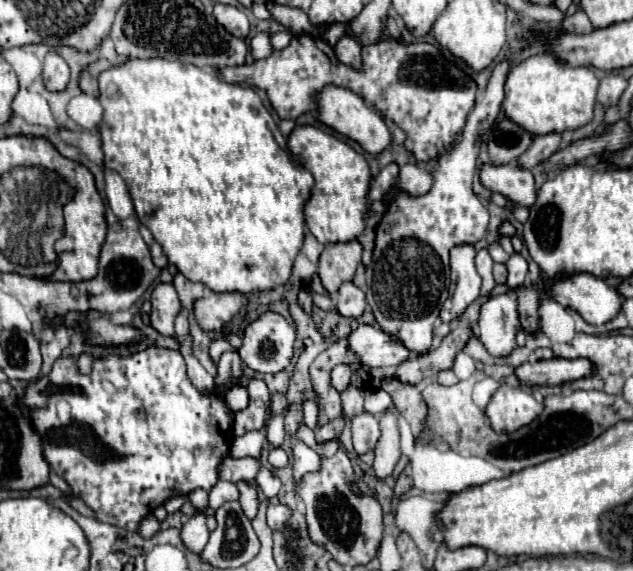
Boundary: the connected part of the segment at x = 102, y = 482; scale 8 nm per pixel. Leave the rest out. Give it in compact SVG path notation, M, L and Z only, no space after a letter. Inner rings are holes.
M148 346L146 350L128 354L128 356L116 356L110 354L106 358L94 360L92 362L92 372L90 374L80 374L76 368L76 360L78 356L60 356L56 360L56 364L52 366L50 374L44 378L38 378L34 382L30 382L26 388L22 390L12 390L12 400L16 404L22 404L26 408L26 416L34 428L34 432L40 436L42 440L42 454L46 458L46 462L50 464L50 468L68 482L68 486L72 488L72 494L82 498L86 502L86 506L94 512L94 518L98 522L106 522L130 532L138 532L140 522L152 514L152 510L156 510L158 506L162 506L166 500L174 498L174 496L186 496L196 488L202 490L212 490L216 486L216 482L220 480L220 464L222 460L228 456L232 440L234 440L234 432L232 432L232 410L228 408L228 404L224 402L224 398L218 392L200 392L188 378L186 374L186 362L182 358L182 354L178 350L170 350L170 348L158 348L158 346Z

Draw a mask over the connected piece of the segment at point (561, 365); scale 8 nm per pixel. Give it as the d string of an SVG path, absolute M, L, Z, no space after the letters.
M550 358L550 360L538 360L534 364L526 362L516 368L516 378L524 386L532 384L566 384L572 380L586 378L594 372L594 364L584 358L576 360L564 360L564 358Z

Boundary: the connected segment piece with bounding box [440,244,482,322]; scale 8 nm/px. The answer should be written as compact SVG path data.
M458 244L450 252L452 262L452 284L450 284L450 298L442 304L440 318L442 322L452 322L460 316L478 296L482 278L474 264L476 248L472 244Z

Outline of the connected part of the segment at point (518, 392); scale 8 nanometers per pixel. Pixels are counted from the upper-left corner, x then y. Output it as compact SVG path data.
M506 380L486 406L486 414L496 432L516 432L524 424L534 422L544 404L538 402L530 390L522 388L516 380Z

